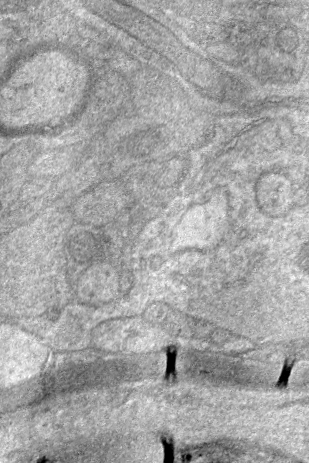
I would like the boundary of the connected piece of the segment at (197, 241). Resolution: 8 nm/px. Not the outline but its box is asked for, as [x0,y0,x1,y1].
[170,188,229,252]

